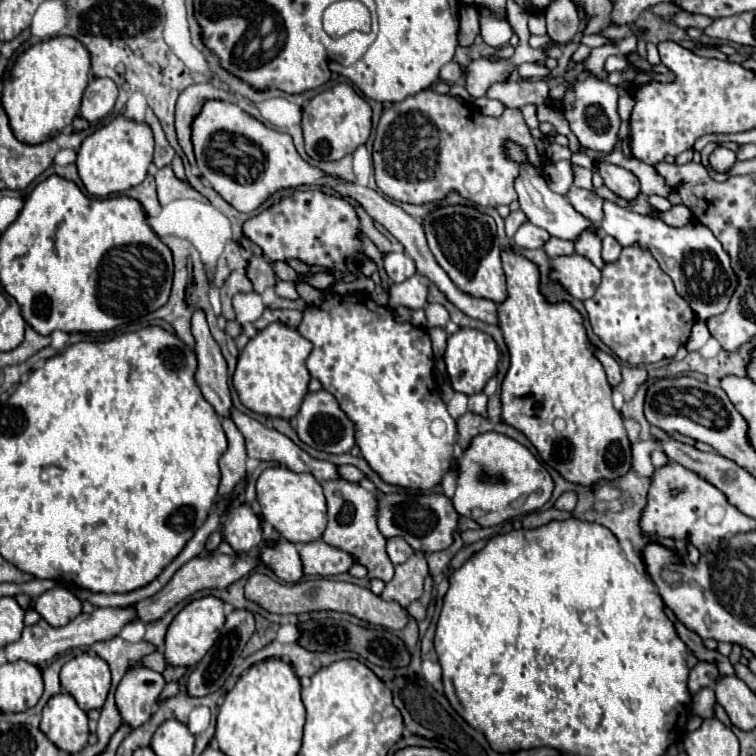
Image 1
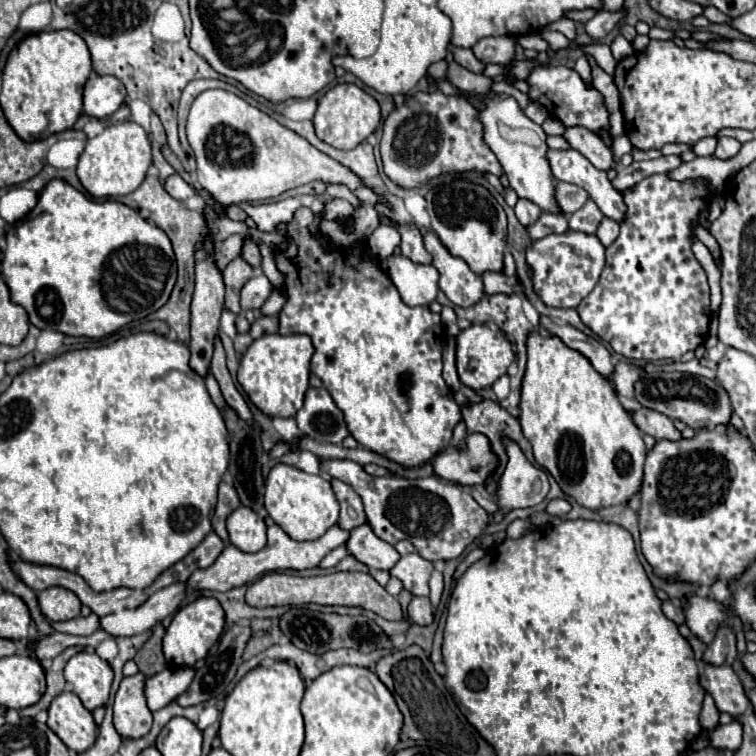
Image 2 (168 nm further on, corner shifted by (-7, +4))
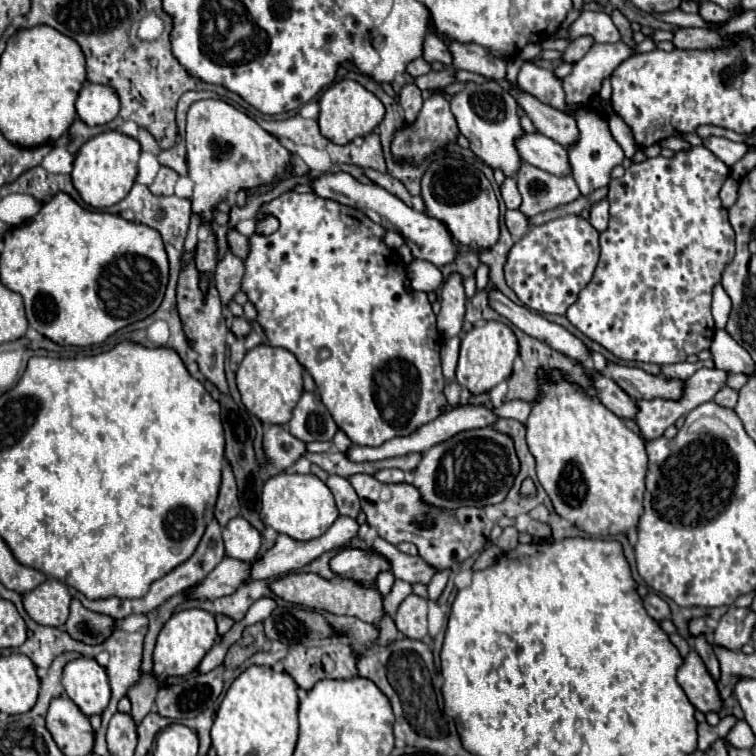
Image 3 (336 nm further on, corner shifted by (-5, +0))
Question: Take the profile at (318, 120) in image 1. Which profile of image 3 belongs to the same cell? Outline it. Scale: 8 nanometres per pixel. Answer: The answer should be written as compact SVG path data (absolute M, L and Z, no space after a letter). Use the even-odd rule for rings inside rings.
M341 80L341 82L335 82L333 86L329 86L323 92L319 106L321 106L321 112L319 112L317 122L319 122L321 134L339 146L353 142L353 138L357 138L357 136L371 134L385 116L385 106L381 104L381 100L375 98L369 90L365 90L355 80Z

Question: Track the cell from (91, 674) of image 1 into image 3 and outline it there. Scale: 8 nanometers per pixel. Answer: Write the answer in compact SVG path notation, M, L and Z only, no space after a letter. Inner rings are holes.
M77 658L63 670L63 688L85 716L101 714L109 702L111 690L105 668L95 658Z

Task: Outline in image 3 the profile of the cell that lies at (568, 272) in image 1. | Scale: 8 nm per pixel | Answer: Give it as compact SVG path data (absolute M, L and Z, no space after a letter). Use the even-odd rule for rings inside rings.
M563 216L541 226L533 226L509 252L505 264L505 280L517 298L531 310L541 314L565 314L573 302L577 302L579 292L591 282L593 270L599 262L599 232L581 216Z

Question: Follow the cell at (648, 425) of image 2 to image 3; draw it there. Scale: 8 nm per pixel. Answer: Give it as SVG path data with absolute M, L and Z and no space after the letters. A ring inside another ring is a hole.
M593 372L593 378L595 378L595 390L599 392L599 400L619 418L635 420L637 404L621 390L621 386L617 386L617 382L613 382L609 376L601 372Z

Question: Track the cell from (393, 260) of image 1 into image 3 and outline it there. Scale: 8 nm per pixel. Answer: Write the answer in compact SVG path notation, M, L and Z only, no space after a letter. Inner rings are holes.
M335 172L331 176L315 178L313 190L321 198L329 198L329 200L335 200L335 202L341 202L345 206L353 206L353 208L365 212L373 222L377 222L379 226L385 226L385 230L399 232L405 238L405 244L411 248L413 258L417 258L417 260L427 260L427 262L435 264L437 268L441 268L441 266L453 262L453 258L455 258L455 244L453 244L447 228L439 220L429 218L425 212L415 212L413 208L405 206L399 198L395 198L393 194L389 194L387 190L383 190L375 184L361 184L351 174Z

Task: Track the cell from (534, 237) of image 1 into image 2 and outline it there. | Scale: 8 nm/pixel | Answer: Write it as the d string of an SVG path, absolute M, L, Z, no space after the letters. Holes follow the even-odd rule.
M519 198L513 210L515 210L515 214L517 214L517 220L519 220L523 226L527 226L527 222L535 222L535 218L539 218L539 214L541 214L541 208L535 206L533 202L525 200L525 198Z

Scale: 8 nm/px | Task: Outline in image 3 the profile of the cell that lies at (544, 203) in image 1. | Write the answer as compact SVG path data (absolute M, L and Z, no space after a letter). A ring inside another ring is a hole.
M467 82L467 86L457 92L451 100L451 110L457 118L461 134L469 140L471 150L493 170L501 170L509 178L517 178L517 170L521 170L521 156L517 154L517 138L525 134L517 116L517 102L515 98L497 82L475 84Z

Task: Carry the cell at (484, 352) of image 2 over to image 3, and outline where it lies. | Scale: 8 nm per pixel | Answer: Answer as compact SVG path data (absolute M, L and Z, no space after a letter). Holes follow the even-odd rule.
M485 322L473 326L461 340L459 364L457 364L457 382L465 386L471 394L489 392L495 384L503 382L511 374L511 364L517 358L517 338L513 330L503 322Z

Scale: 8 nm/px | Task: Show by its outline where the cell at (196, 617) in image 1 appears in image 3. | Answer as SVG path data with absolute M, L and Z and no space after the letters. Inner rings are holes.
M187 608L181 612L175 612L163 626L163 630L157 636L155 652L153 652L153 670L155 674L167 674L167 676L187 676L191 674L201 658L211 650L217 638L217 624L215 616L201 608Z

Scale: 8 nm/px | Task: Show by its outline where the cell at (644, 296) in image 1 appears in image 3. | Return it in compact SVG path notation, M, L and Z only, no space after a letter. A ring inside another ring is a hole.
M693 146L687 154L677 152L673 158L657 156L657 158L647 158L641 164L631 164L625 170L623 178L611 180L609 182L609 196L607 196L609 206L611 206L609 228L603 234L599 234L601 258L599 258L599 264L595 268L593 280L581 290L579 300L567 310L569 322L577 330L581 330L587 338L599 342L611 354L615 354L617 358L627 360L627 362L655 362L655 364L665 366L665 364L685 362L687 356L699 354L701 350L707 350L711 346L711 340L713 340L713 334L715 334L715 322L713 322L713 316L711 316L711 290L721 280L723 268L733 260L733 254L735 254L733 228L729 224L727 210L721 206L721 200L719 200L719 190L721 190L727 176L729 176L729 168L711 150L705 150L705 146Z

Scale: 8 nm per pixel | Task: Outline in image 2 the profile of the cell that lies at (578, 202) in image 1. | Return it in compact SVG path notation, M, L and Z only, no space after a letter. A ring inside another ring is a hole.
M555 182L555 198L561 214L569 218L587 202L589 194L581 186L575 186L569 182Z

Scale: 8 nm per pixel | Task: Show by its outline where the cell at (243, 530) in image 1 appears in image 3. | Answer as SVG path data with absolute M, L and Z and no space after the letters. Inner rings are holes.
M243 516L229 520L223 528L223 540L227 556L243 562L255 560L261 550L261 534Z

